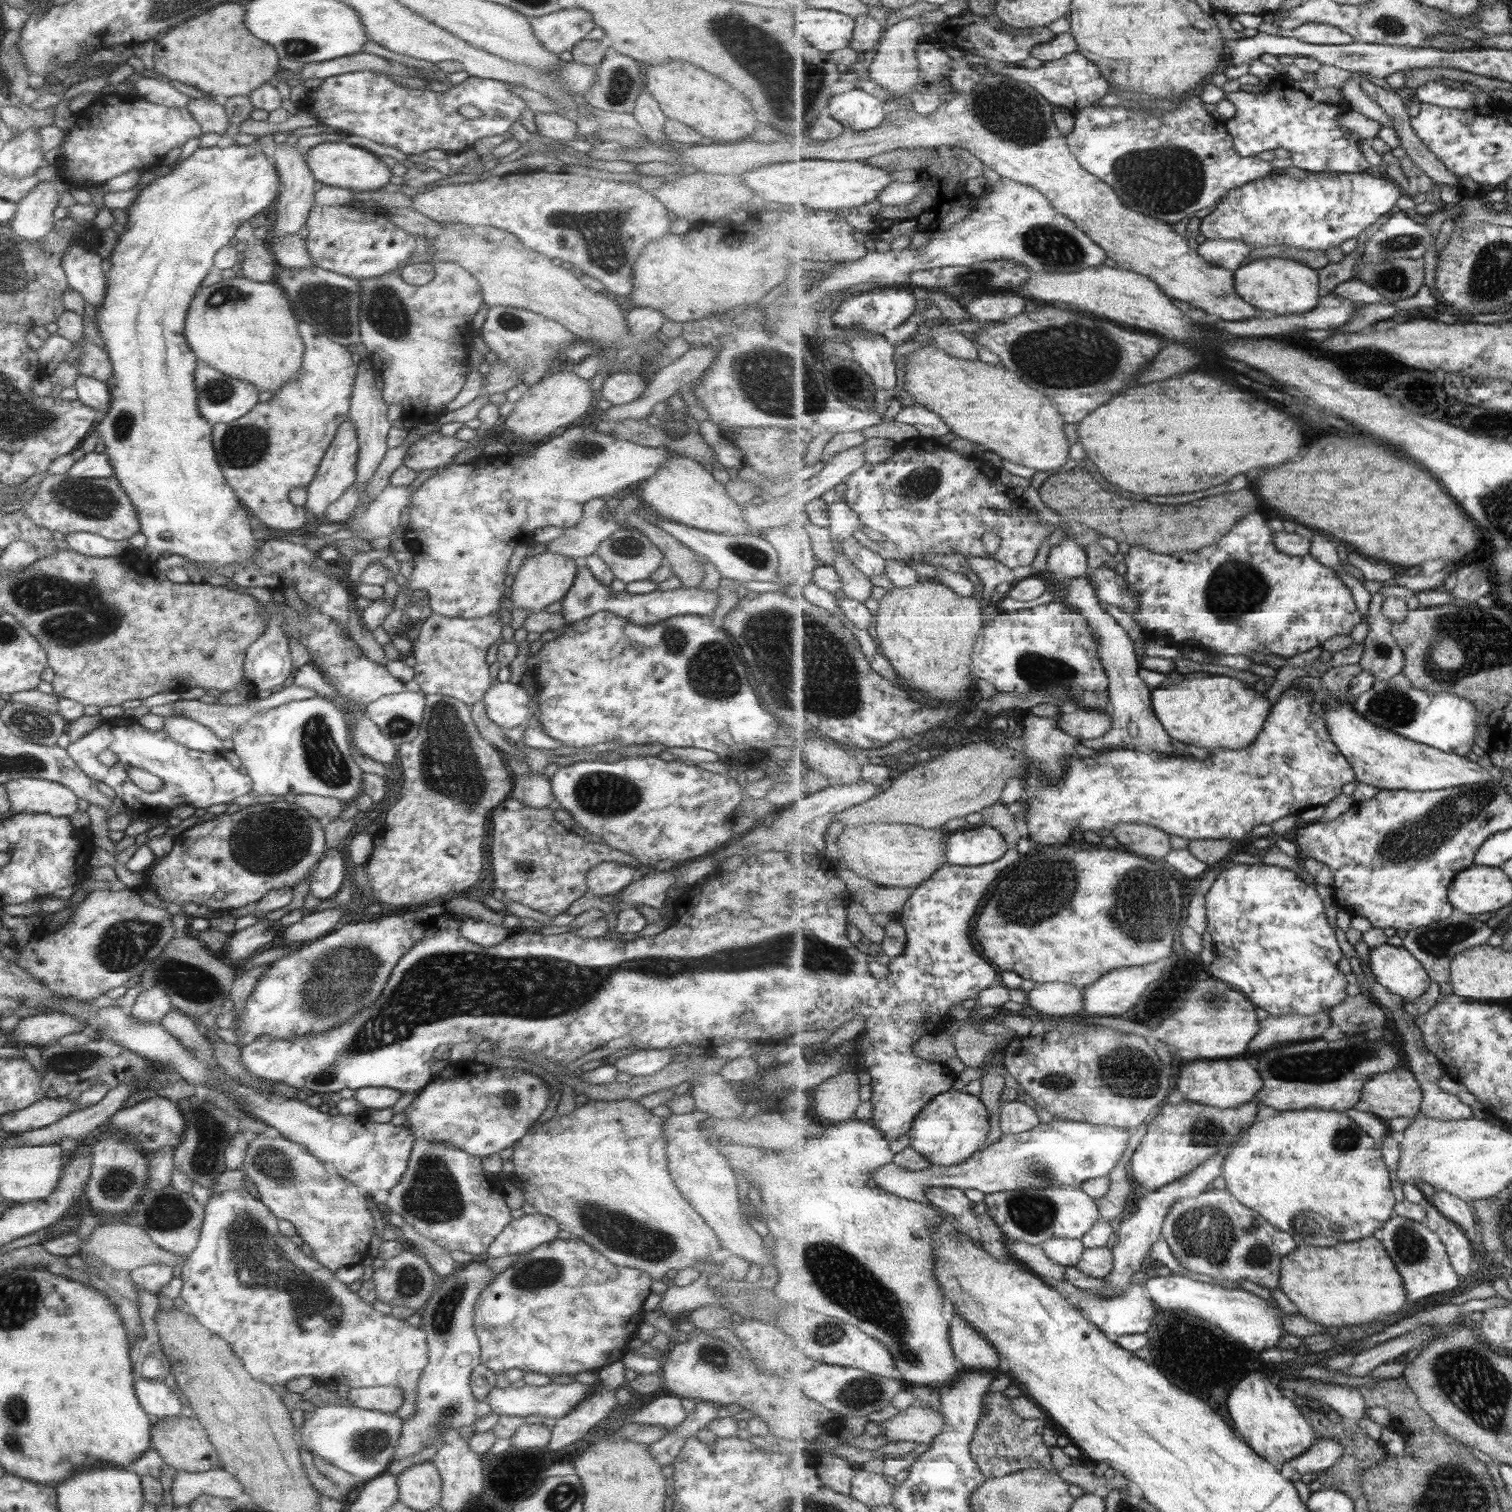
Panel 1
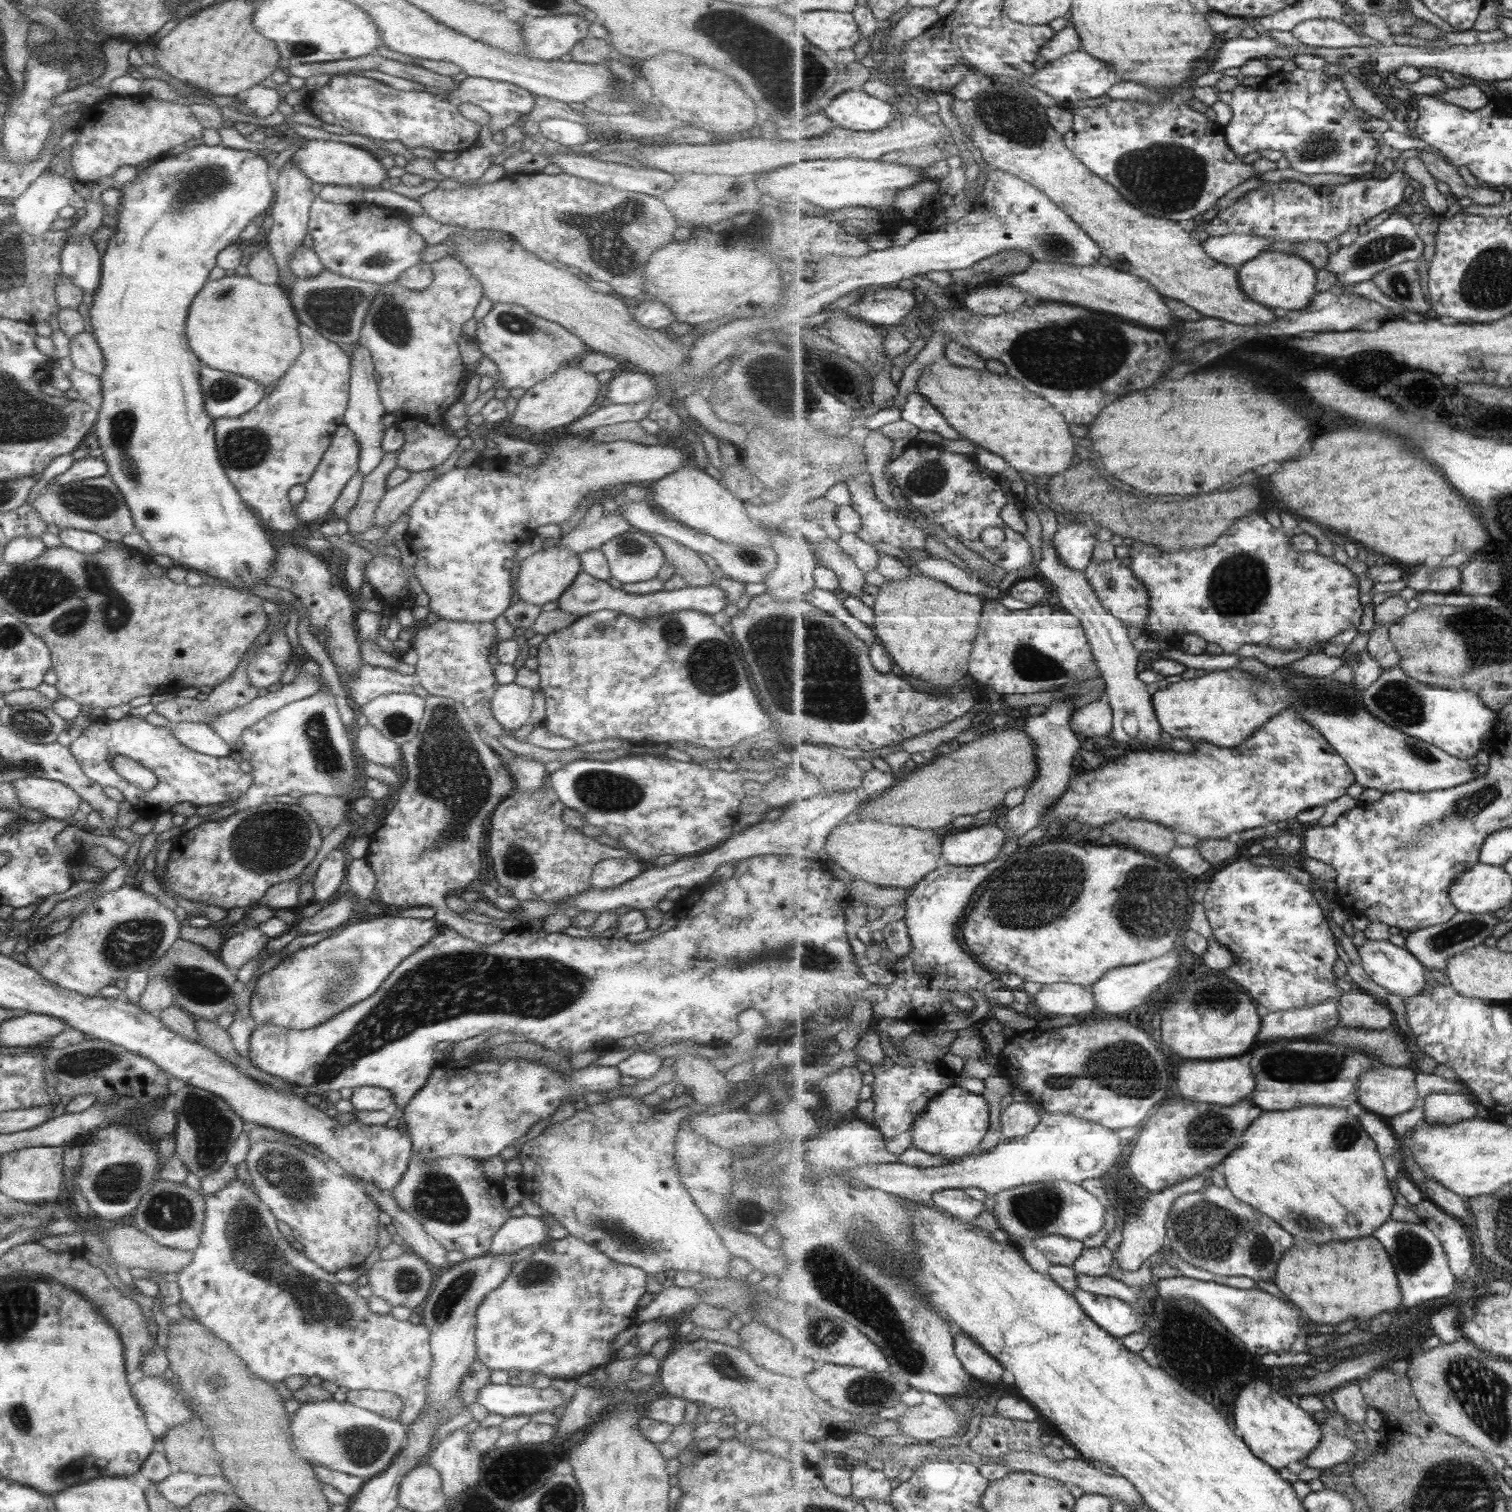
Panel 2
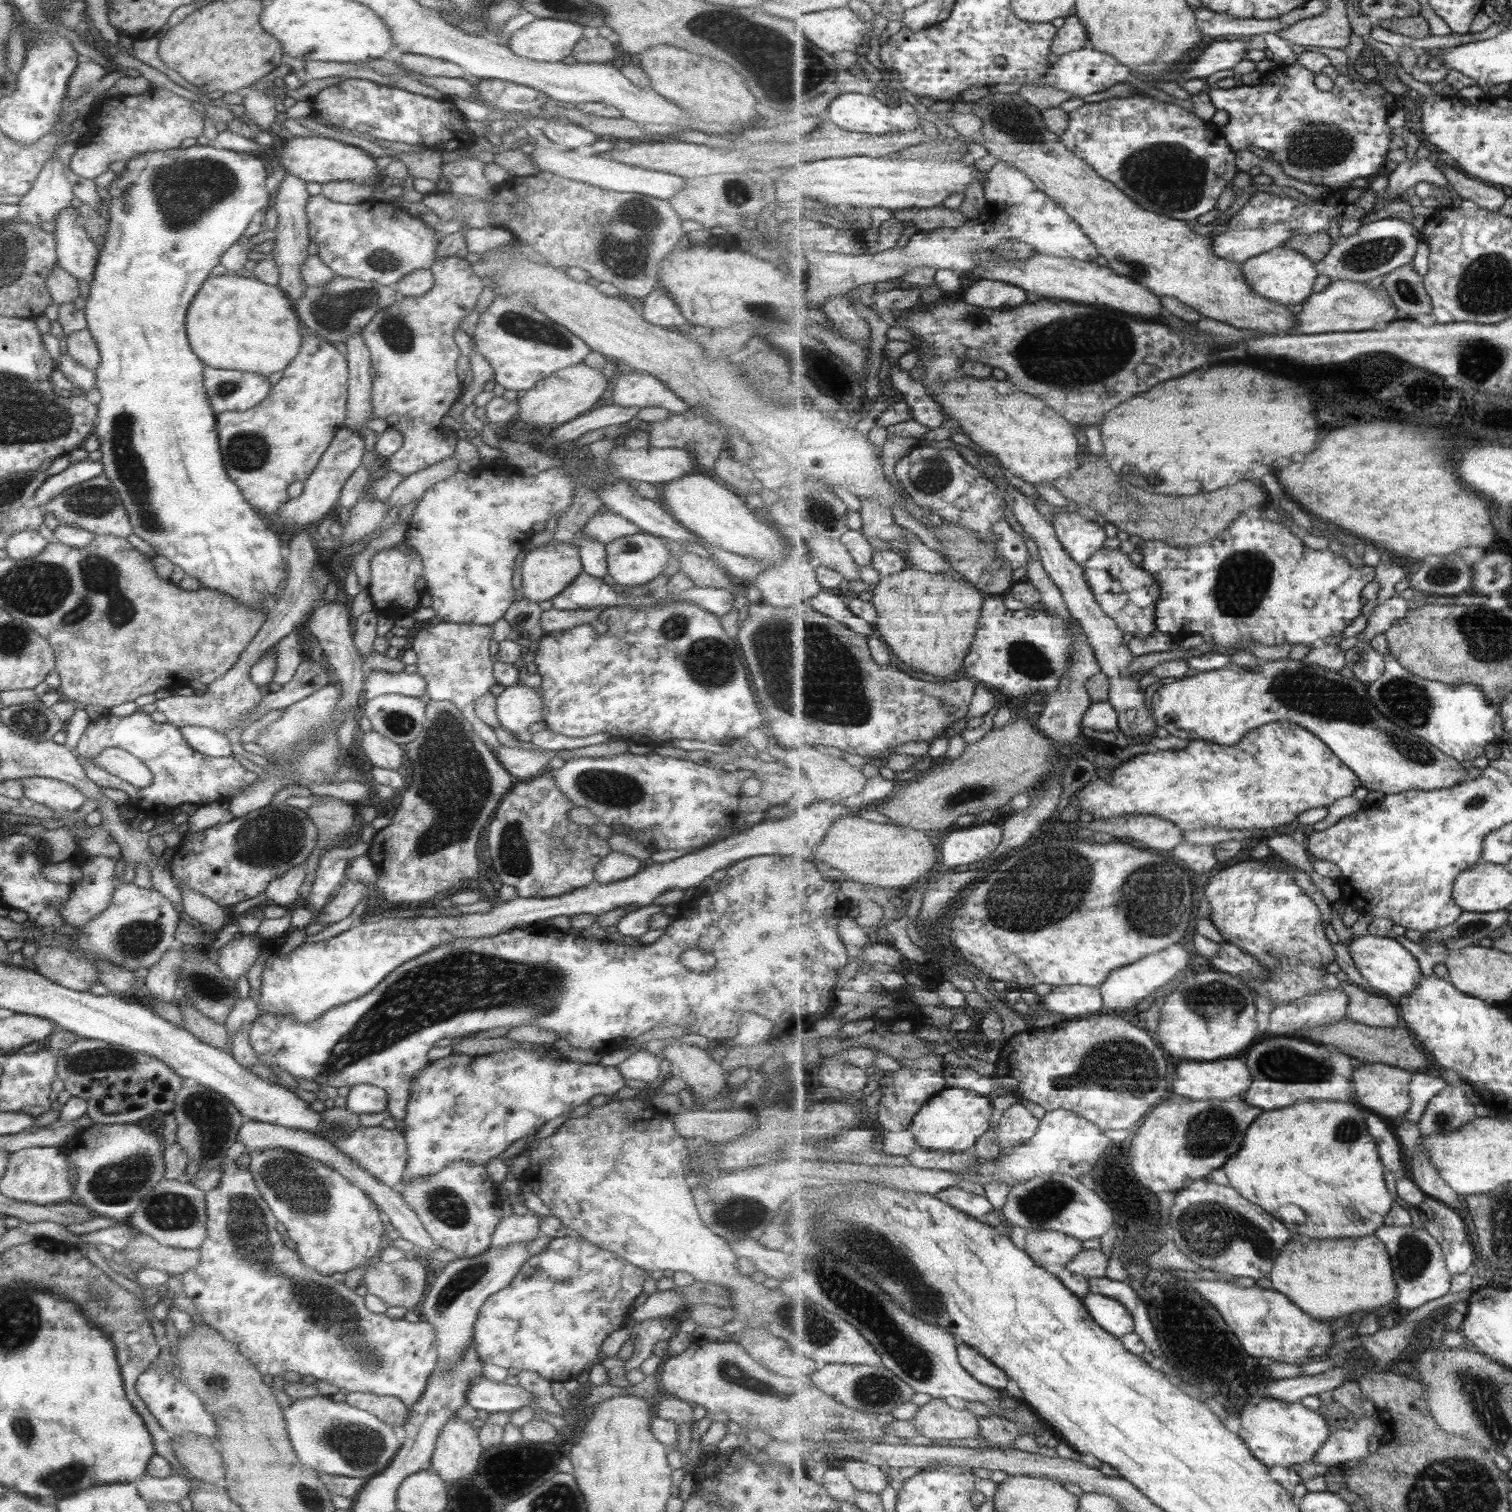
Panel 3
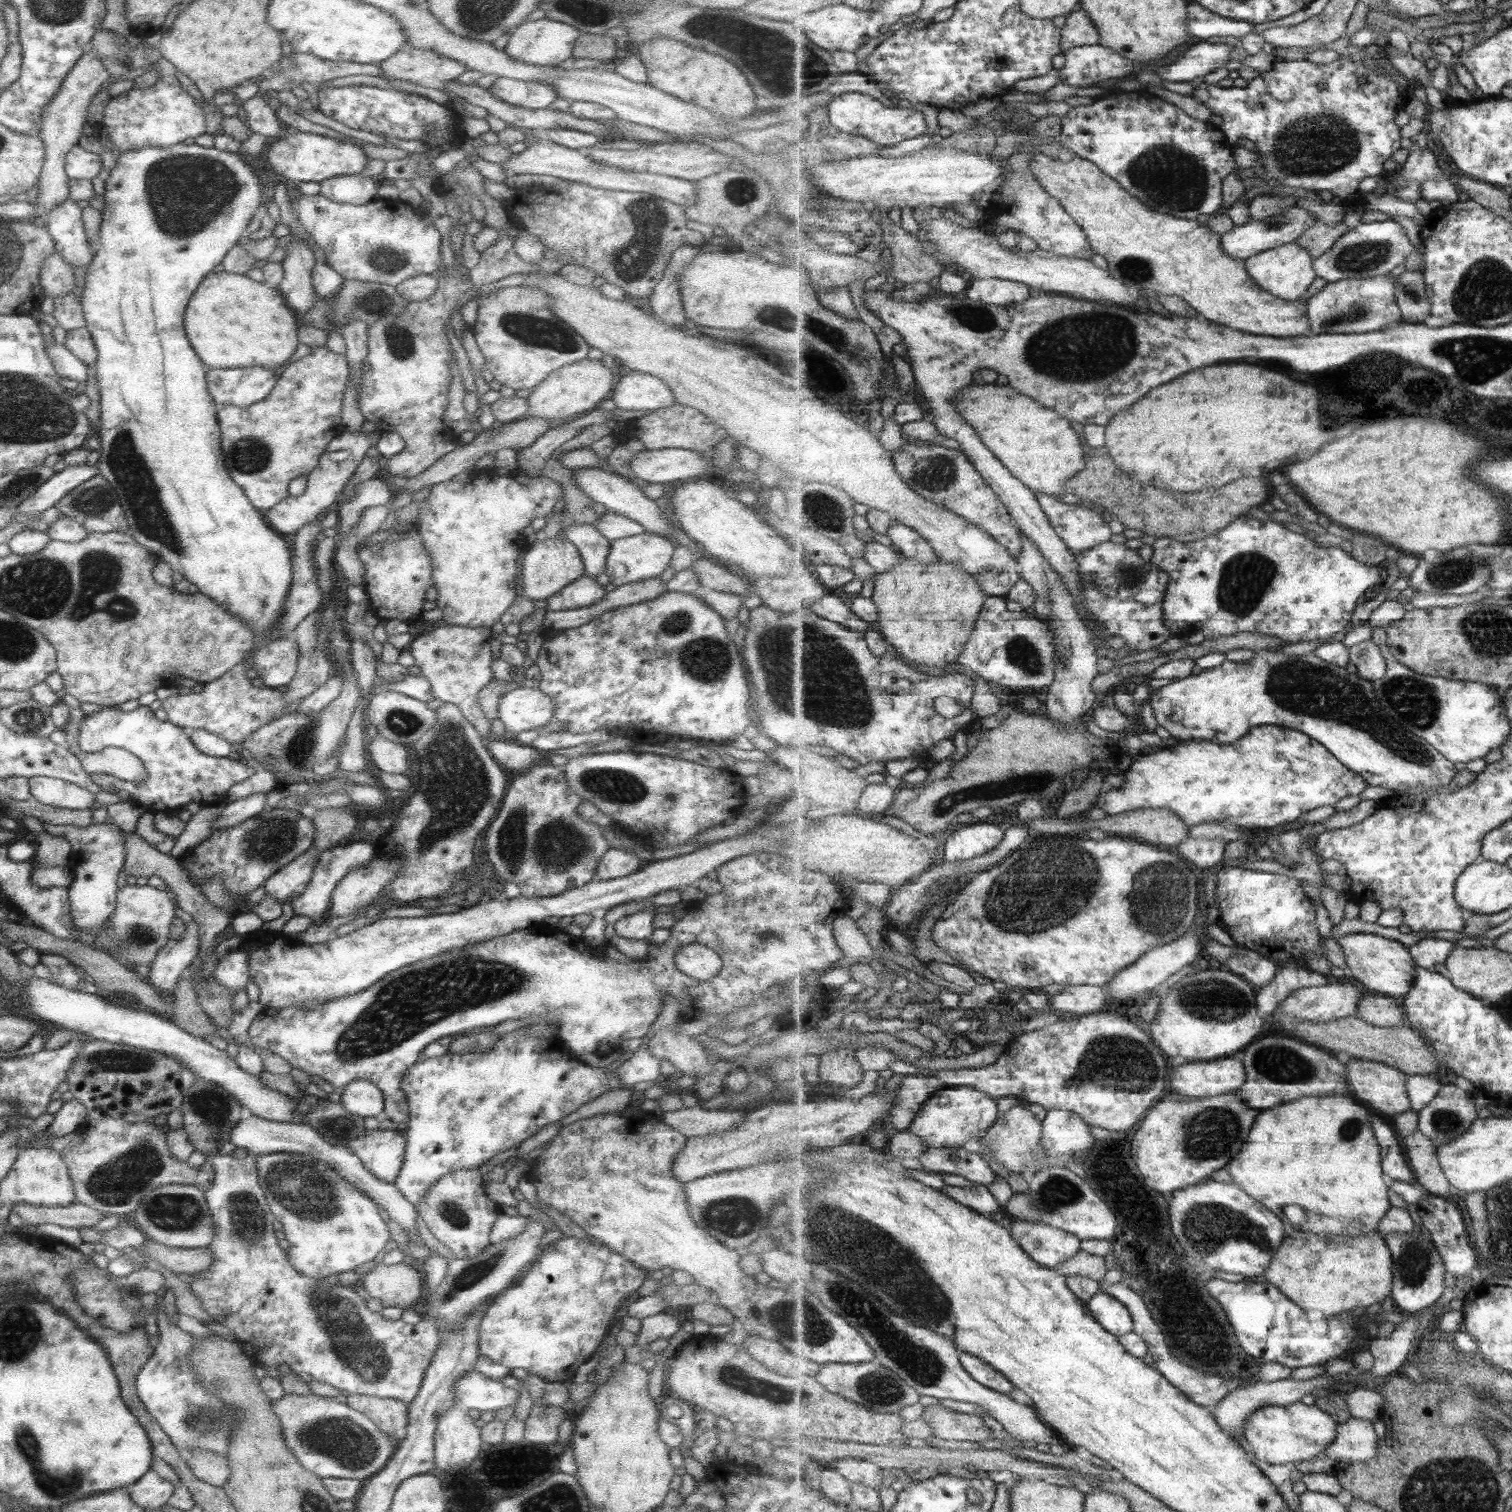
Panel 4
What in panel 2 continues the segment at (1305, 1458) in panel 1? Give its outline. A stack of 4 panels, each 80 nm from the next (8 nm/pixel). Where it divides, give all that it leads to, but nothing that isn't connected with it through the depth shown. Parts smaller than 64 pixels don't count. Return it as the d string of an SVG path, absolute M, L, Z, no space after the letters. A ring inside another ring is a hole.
M1327 1431L1319 1448L1315 1448L1315 1452L1310 1454L1309 1458L1299 1463L1304 1467L1306 1465L1311 1468L1327 1469L1351 1460L1358 1451L1359 1447L1353 1440L1353 1436L1345 1437L1342 1434Z

